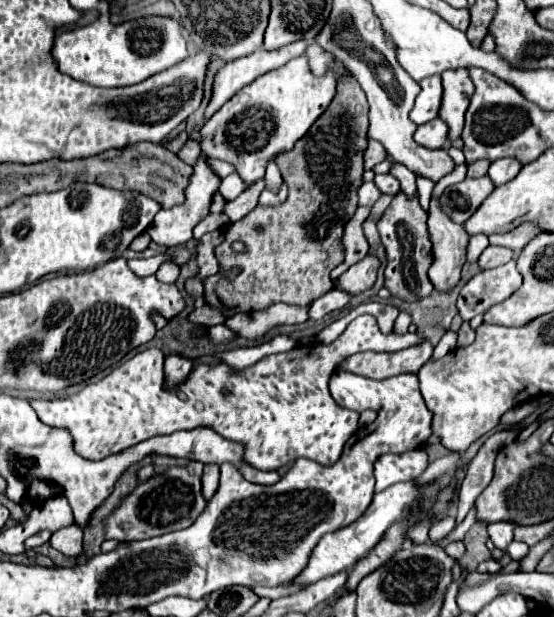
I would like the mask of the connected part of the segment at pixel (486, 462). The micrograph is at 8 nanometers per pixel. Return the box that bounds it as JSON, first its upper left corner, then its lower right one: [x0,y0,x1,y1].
[458,431,518,525]

